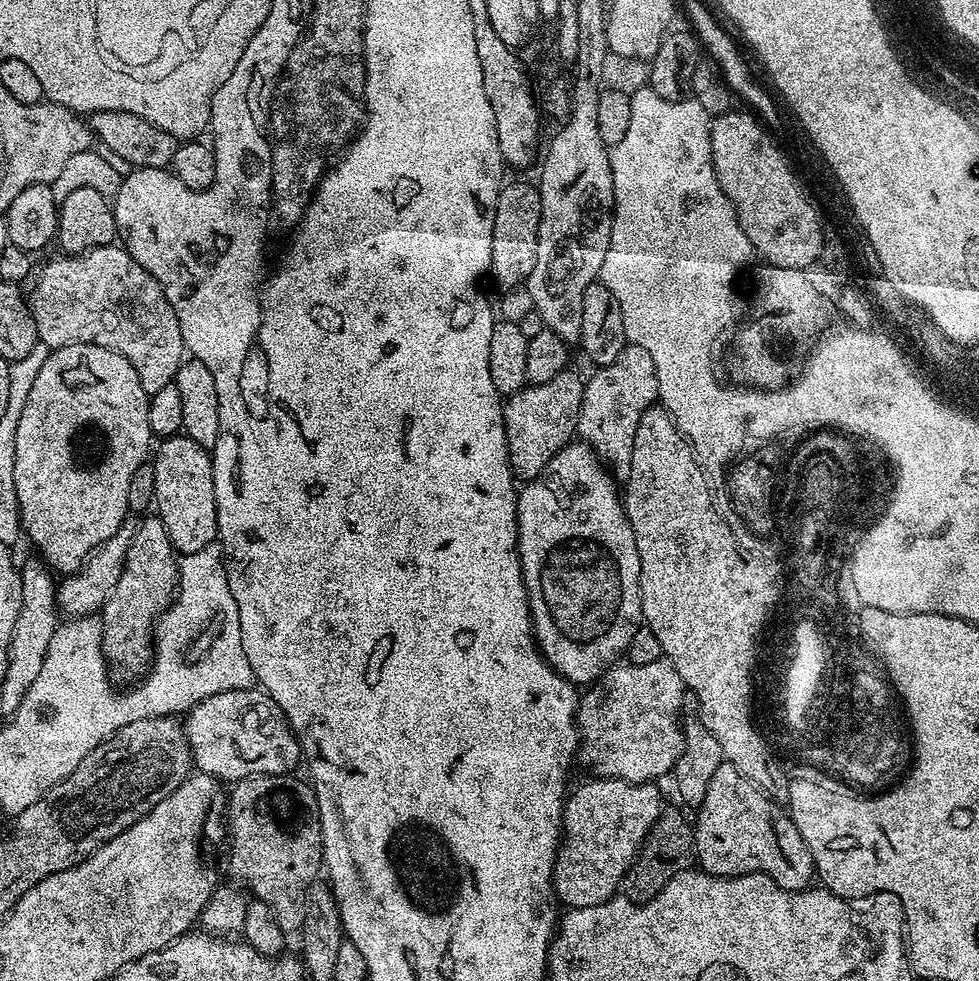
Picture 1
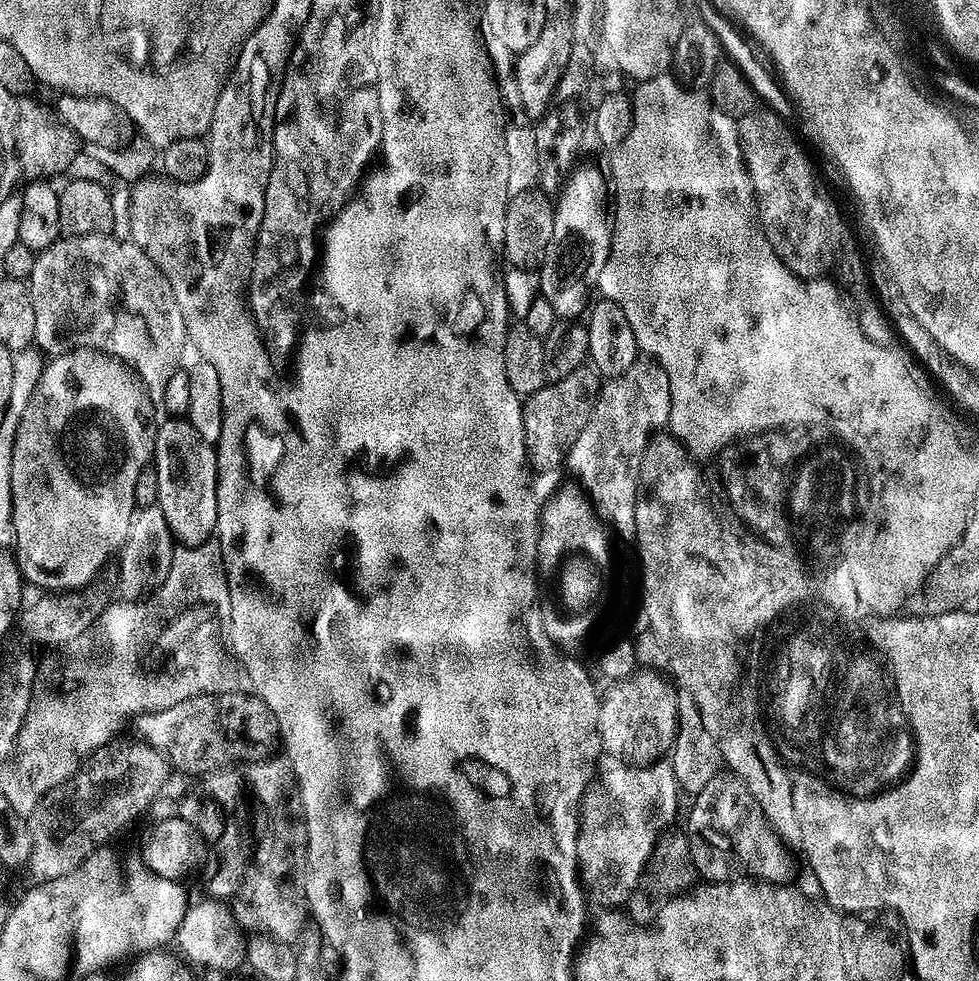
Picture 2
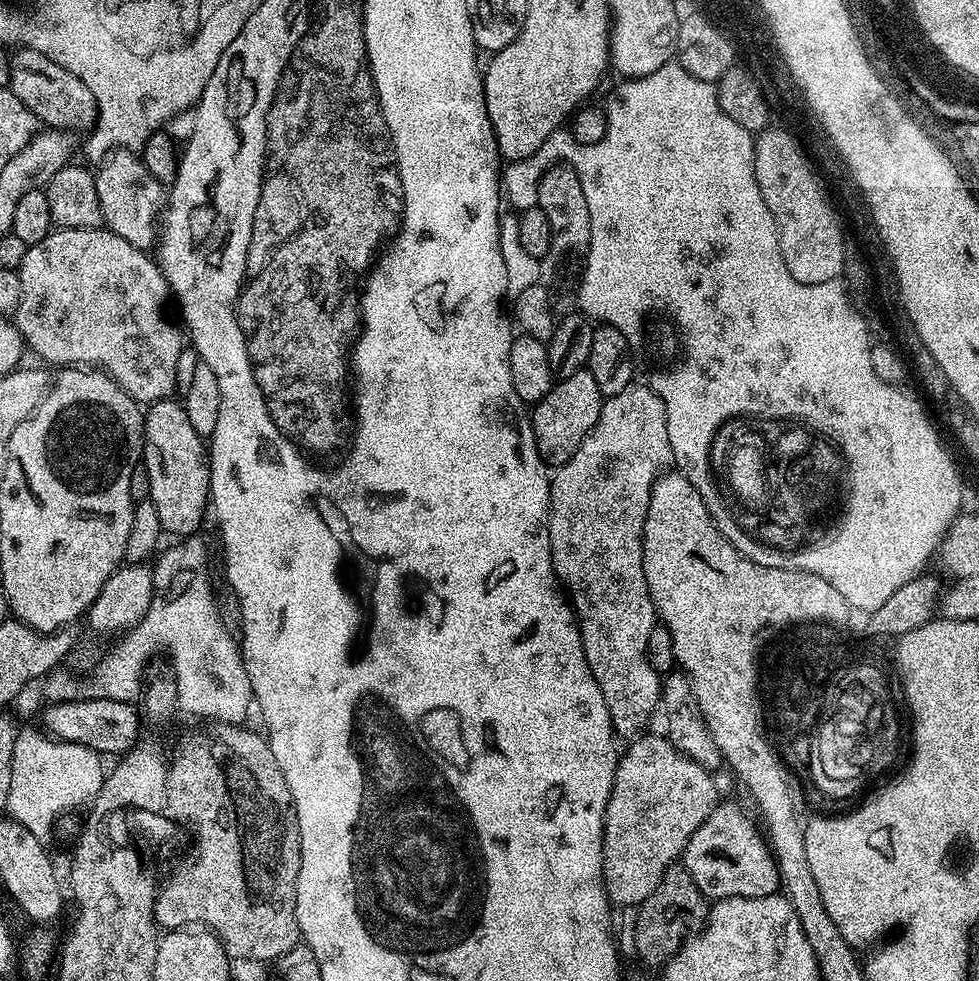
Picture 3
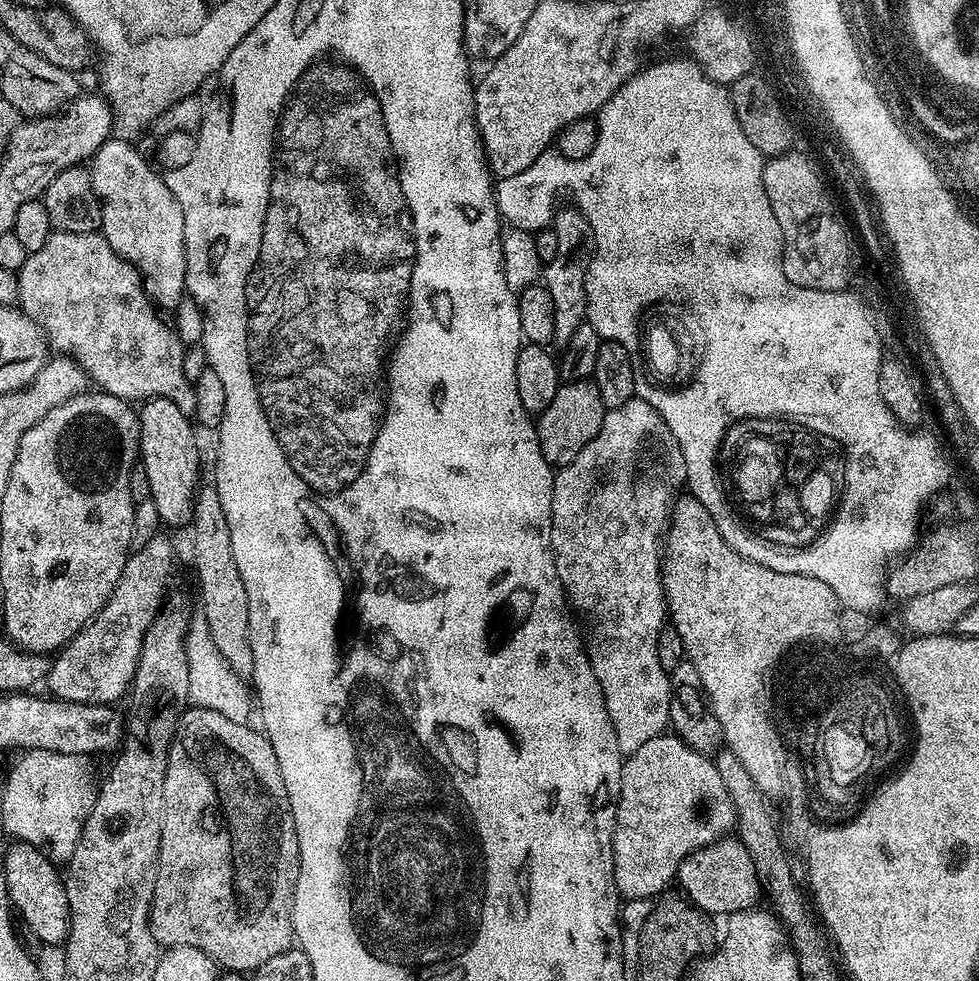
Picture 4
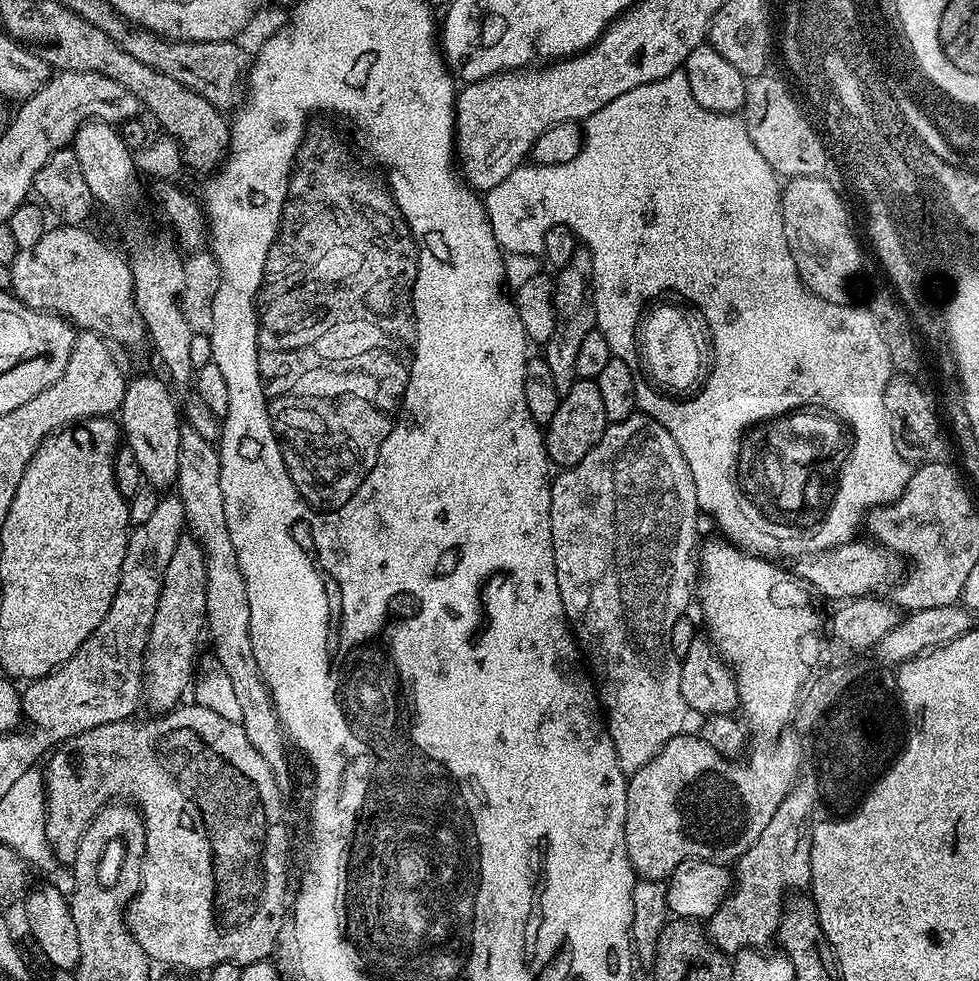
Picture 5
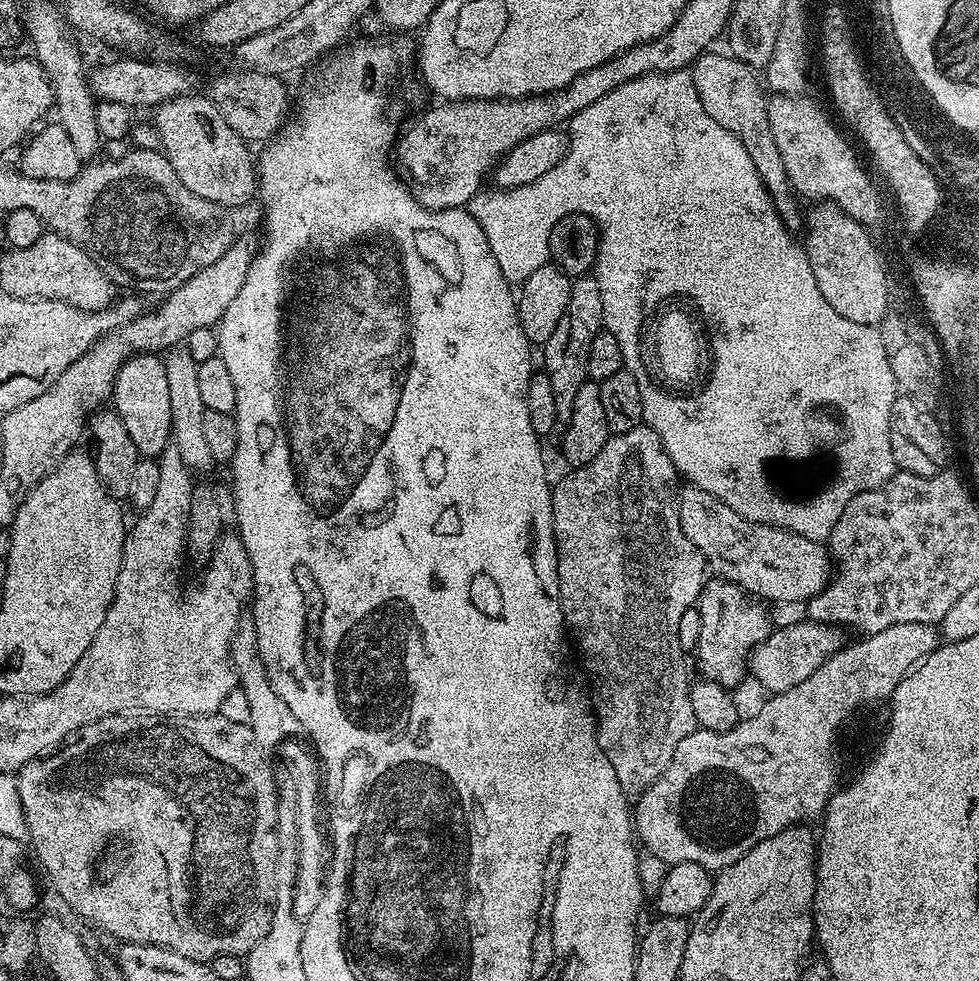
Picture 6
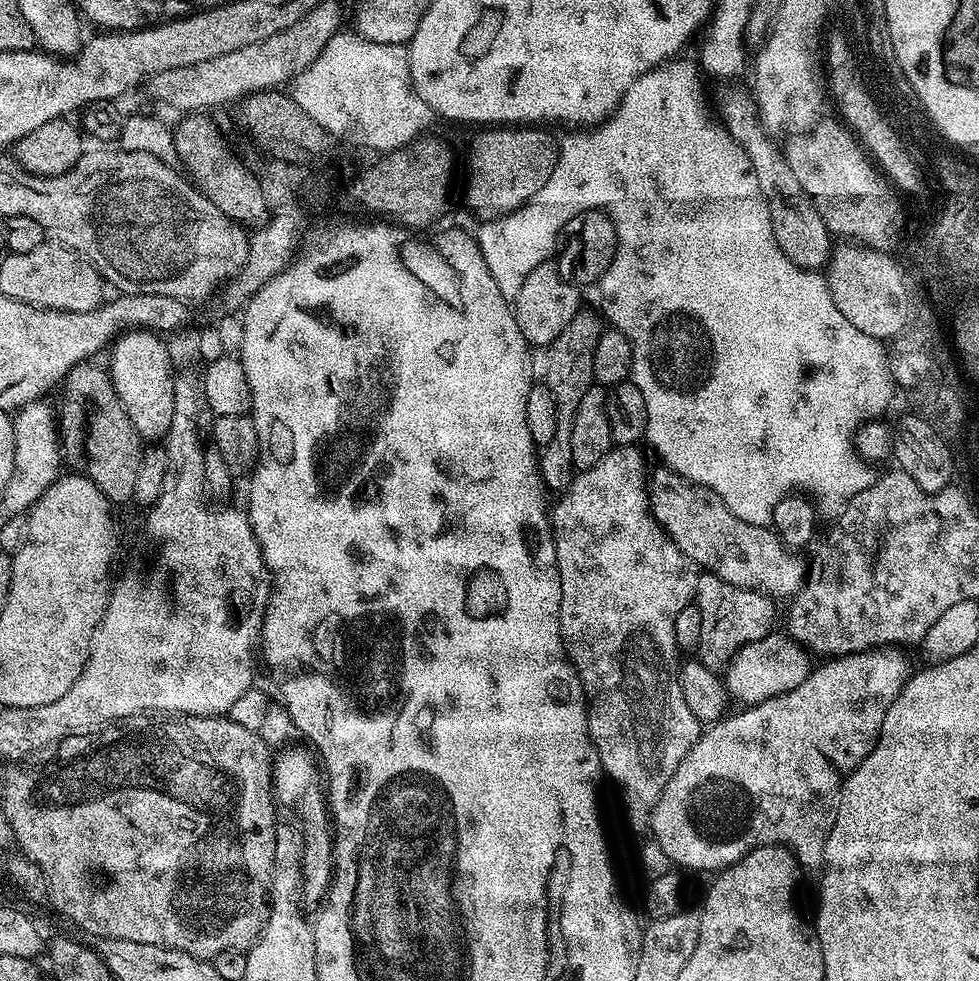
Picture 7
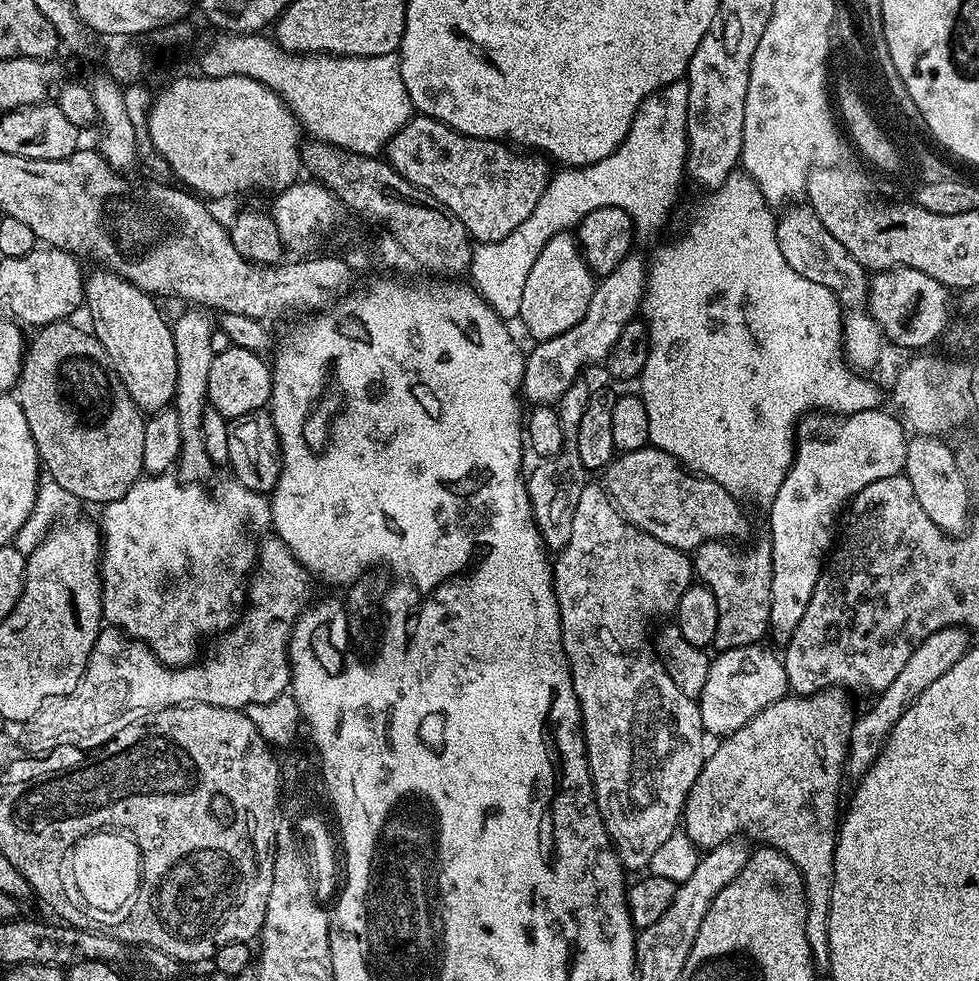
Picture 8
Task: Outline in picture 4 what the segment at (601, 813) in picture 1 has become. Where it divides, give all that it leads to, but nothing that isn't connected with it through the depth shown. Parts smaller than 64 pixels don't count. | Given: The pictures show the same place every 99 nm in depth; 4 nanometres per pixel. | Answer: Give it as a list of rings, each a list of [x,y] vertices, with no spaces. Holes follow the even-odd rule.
[[[675,734],[655,736],[639,750],[627,753],[616,811],[616,833],[612,843],[616,888],[624,900],[652,900],[659,897],[659,892],[676,880],[680,863],[691,852],[705,848],[716,840],[725,839],[735,829],[736,811],[731,806],[716,808],[716,792],[718,793],[718,781],[715,759],[703,752],[695,752]]]

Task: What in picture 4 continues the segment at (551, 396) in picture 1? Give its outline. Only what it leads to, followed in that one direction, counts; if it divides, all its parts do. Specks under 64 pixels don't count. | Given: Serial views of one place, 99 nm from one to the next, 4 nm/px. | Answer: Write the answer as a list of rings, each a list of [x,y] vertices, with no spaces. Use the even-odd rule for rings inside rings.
[[[595,379],[569,380],[561,383],[558,394],[554,394],[553,400],[550,401],[550,406],[546,406],[546,410],[539,413],[535,421],[538,442],[542,446],[546,462],[556,470],[574,462],[574,458],[582,454],[582,446],[586,446],[586,442],[590,442],[594,434],[598,434],[605,411],[602,394],[598,394]]]

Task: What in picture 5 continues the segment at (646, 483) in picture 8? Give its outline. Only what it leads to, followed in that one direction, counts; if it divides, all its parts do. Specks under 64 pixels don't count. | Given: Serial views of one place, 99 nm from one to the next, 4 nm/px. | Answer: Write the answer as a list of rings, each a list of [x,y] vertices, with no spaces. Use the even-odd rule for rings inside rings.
[[[851,540],[838,547],[828,548],[816,554],[800,558],[794,567],[795,575],[799,576],[809,587],[818,594],[842,602],[856,599],[860,596],[877,595],[889,591],[898,584],[906,572],[906,562],[896,552],[890,551],[883,545]]]

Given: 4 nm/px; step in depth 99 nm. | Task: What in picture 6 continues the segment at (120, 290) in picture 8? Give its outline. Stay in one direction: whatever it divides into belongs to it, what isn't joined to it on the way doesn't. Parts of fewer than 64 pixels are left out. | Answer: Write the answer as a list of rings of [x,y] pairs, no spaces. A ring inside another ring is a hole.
[[[156,354],[136,355],[127,361],[117,374],[116,386],[113,388],[112,399],[110,401],[115,415],[126,426],[126,430],[133,440],[134,446],[138,449],[141,457],[160,458],[169,451],[172,439],[172,415],[170,414],[170,389],[166,383],[166,366],[163,359]]]

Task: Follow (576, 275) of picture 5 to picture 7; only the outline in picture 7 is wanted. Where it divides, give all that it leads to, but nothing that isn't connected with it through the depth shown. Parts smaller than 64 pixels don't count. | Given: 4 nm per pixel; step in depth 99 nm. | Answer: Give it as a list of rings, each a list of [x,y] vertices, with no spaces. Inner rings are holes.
[[[581,310],[574,318],[570,318],[570,326],[566,326],[562,334],[558,334],[558,338],[546,352],[548,355],[546,383],[550,394],[554,394],[554,402],[558,406],[558,424],[564,424],[564,428],[574,426],[574,414],[578,410],[578,402],[582,402],[586,390],[590,390],[590,386],[594,383],[592,378],[594,346],[602,331],[602,320],[595,311],[593,312]]]

